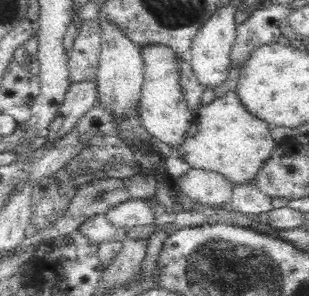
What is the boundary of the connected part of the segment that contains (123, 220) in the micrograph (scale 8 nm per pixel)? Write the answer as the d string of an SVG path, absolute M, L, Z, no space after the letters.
M130 199L106 210L112 225L130 233L150 232L154 228L154 210L147 199Z

